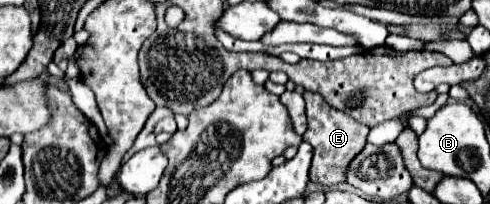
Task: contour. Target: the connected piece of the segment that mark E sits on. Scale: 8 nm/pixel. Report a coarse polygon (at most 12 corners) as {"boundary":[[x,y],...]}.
{"boundary":[[305,91],[309,179],[345,181],[369,129]]}

